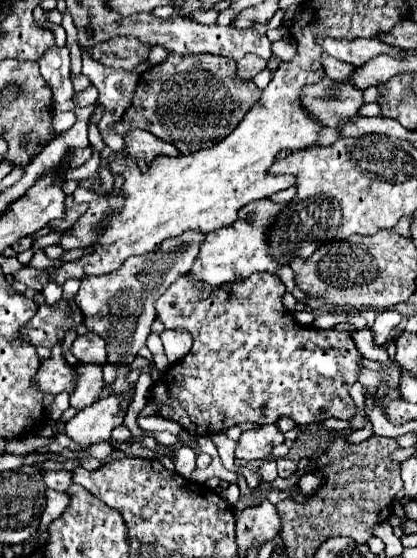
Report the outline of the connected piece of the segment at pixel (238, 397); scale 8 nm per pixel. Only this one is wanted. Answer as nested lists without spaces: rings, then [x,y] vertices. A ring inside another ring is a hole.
[[[256,273],[244,281],[222,285],[204,301],[198,299],[198,287],[190,277],[182,275],[176,283],[172,283],[154,303],[158,319],[166,325],[166,329],[188,329],[194,335],[194,345],[182,361],[168,367],[160,375],[158,383],[152,385],[150,397],[138,417],[160,415],[178,423],[192,435],[224,433],[244,421],[256,421],[262,425],[276,423],[282,415],[292,417],[298,425],[330,417],[350,421],[356,413],[356,405],[348,389],[358,381],[362,355],[346,331],[339,332],[333,328],[324,331],[294,323],[294,315],[282,305],[284,291],[284,283],[272,273]]]

